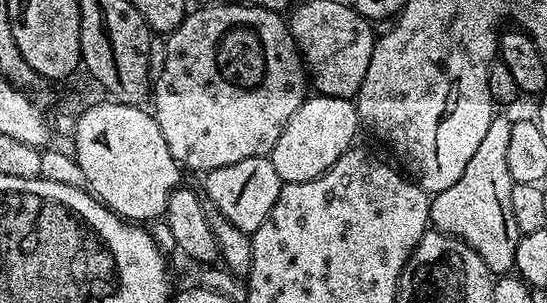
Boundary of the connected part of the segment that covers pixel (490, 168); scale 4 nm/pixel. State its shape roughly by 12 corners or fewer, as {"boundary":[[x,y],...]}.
{"boundary":[[493,117],[431,225],[496,276],[522,237],[510,209],[509,119]]}

